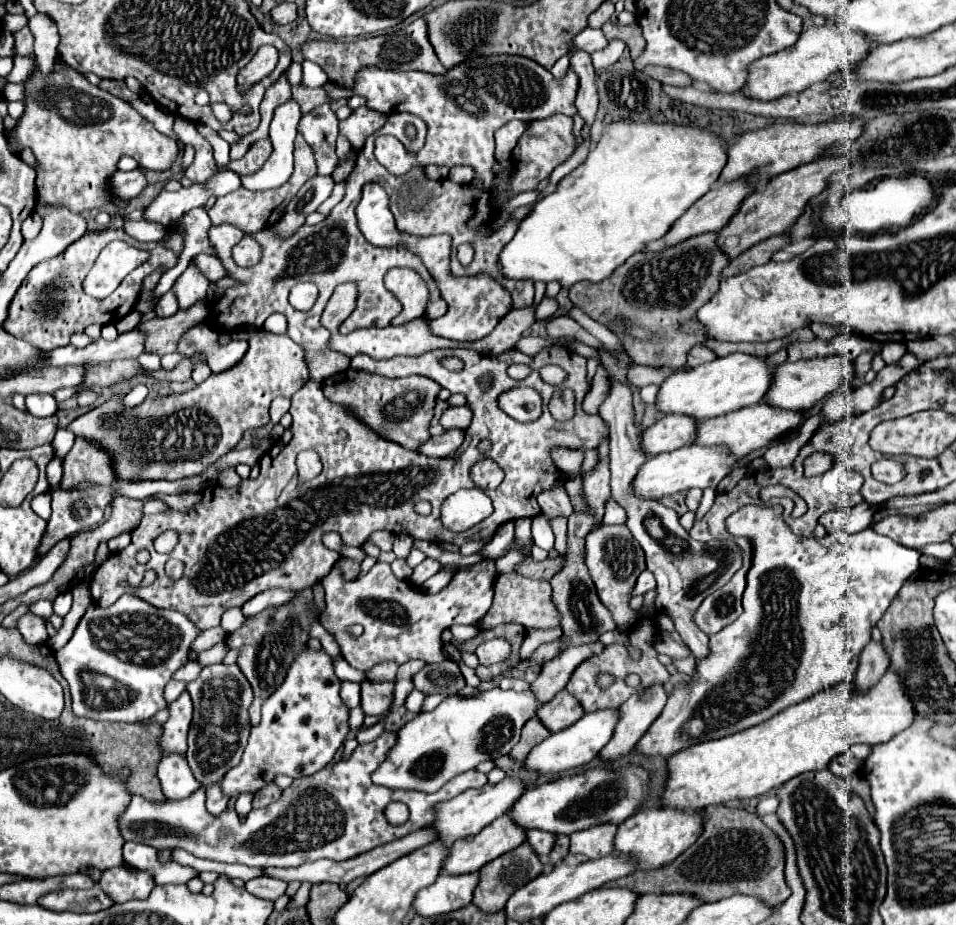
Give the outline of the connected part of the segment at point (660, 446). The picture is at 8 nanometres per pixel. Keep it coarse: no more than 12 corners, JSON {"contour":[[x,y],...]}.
{"contour":[[662,416],[640,432],[646,456],[694,440],[688,416]]}

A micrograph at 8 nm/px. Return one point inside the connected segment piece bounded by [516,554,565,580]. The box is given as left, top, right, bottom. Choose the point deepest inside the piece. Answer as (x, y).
(545, 569)

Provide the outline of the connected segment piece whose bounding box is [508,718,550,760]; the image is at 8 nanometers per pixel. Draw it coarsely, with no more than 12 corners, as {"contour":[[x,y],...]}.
{"contour":[[538,718],[522,728],[520,742],[508,754],[512,760],[524,760],[534,744],[540,744],[550,732]]}

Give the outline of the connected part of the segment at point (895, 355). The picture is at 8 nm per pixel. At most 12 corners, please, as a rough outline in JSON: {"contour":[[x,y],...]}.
{"contour":[[898,342],[886,344],[880,352],[886,364],[896,364],[904,354]]}

